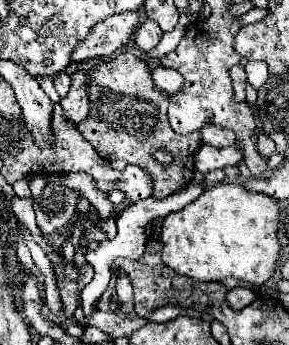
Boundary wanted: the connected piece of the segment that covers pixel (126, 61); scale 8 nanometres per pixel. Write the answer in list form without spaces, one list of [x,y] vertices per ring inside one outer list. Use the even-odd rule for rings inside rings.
[[[121,53],[119,57],[97,65],[89,75],[89,99],[91,111],[85,121],[77,125],[79,133],[95,147],[103,159],[123,159],[131,165],[145,169],[153,179],[153,197],[165,199],[175,191],[189,185],[193,179],[195,151],[201,147],[201,133],[189,137],[177,135],[167,121],[167,95],[161,91],[149,73],[145,61],[133,53]],[[153,147],[165,147],[173,155],[173,167],[157,167],[153,159]]]

